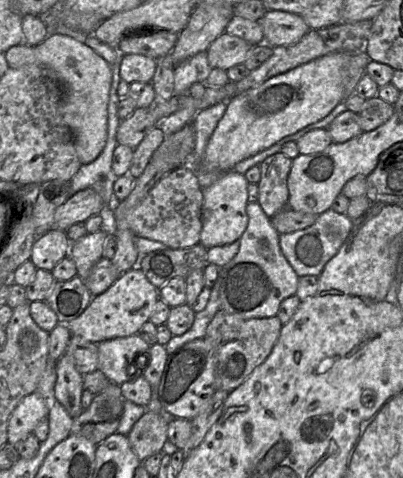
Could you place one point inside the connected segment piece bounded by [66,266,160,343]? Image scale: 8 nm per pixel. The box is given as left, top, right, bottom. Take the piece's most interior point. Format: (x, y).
(120, 311)

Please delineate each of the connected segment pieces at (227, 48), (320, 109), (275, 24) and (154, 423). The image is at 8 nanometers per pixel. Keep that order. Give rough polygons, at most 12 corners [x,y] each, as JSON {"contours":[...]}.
{"contours":[[[223,32],[208,47],[212,68],[243,64],[253,45]],[[331,53],[228,101],[200,161],[235,165],[344,101]],[[267,10],[264,43],[292,45],[310,30],[302,16]],[[146,410],[127,437],[141,462],[162,452],[168,424]]]}

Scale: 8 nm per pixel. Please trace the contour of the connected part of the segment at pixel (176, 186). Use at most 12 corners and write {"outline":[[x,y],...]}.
{"outline":[[196,170],[163,176],[116,229],[172,249],[200,243]]}

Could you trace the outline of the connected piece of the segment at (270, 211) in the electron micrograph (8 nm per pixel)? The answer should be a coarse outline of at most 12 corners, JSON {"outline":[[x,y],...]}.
{"outline":[[281,152],[260,165],[260,204],[269,218],[288,206],[292,159]]}

